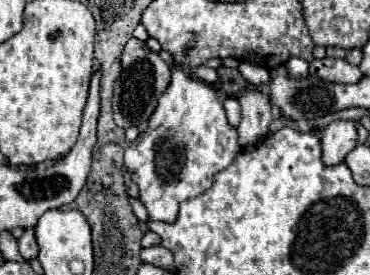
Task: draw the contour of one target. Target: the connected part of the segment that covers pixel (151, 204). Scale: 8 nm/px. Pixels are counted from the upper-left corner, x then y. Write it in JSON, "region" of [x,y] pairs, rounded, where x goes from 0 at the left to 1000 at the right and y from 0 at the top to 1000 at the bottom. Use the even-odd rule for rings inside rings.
{"region":[[[476,240],[395,480],[341,538],[335,604],[378,684],[378,727],[405,800],[470,807],[486,735],[568,684],[578,633],[611,618],[643,553],[638,465],[616,458],[589,342],[568,305],[524,284],[514,247]]]}

